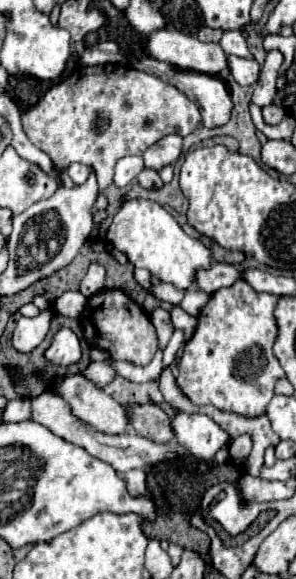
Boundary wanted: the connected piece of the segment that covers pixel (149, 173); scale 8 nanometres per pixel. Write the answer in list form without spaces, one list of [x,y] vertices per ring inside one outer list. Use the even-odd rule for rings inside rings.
[[[144,168],[140,174],[138,174],[138,184],[144,186],[144,188],[162,188],[162,178],[156,170],[150,170],[150,168]]]

